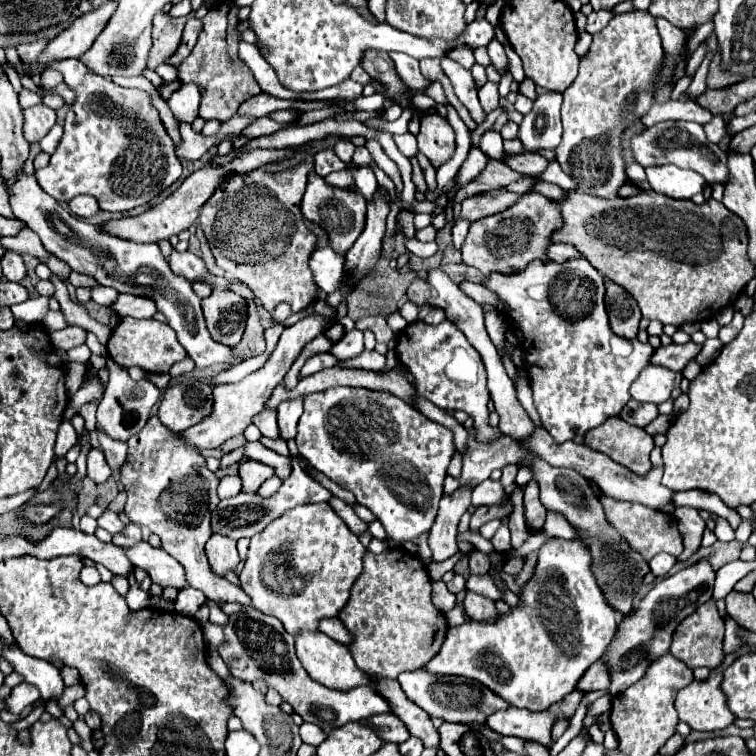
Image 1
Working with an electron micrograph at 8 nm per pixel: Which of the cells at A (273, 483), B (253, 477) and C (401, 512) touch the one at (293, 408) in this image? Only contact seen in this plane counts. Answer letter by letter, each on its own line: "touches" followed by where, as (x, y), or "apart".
A: apart
B: apart
C: touches (300, 416)

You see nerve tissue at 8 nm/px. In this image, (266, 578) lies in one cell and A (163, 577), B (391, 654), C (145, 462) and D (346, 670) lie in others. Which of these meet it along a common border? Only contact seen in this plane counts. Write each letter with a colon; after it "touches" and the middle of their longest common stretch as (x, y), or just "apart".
A: apart
B: touches (352, 583)
C: touches (246, 594)
D: touches (305, 630)

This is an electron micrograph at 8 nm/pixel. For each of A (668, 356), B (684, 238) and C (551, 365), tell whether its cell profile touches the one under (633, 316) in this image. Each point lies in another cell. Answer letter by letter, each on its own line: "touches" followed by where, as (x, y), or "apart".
A: apart
B: touches (626, 292)
C: touches (606, 308)

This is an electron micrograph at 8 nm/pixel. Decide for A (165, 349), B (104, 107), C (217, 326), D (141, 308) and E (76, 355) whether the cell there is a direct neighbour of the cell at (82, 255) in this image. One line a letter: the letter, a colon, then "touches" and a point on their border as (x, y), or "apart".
A: touches (178, 338)
B: touches (44, 189)
C: touches (208, 329)
D: touches (144, 296)
E: apart

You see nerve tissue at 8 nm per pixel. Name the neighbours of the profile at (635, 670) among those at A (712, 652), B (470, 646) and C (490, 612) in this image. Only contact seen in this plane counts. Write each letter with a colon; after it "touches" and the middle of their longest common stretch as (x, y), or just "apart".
A: touches (683, 621)
B: touches (611, 638)
C: apart

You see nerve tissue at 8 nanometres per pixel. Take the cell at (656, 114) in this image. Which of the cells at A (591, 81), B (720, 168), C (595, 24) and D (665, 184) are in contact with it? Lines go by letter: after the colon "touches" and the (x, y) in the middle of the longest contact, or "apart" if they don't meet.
A: touches (647, 112)
B: touches (677, 120)
C: apart
D: apart

